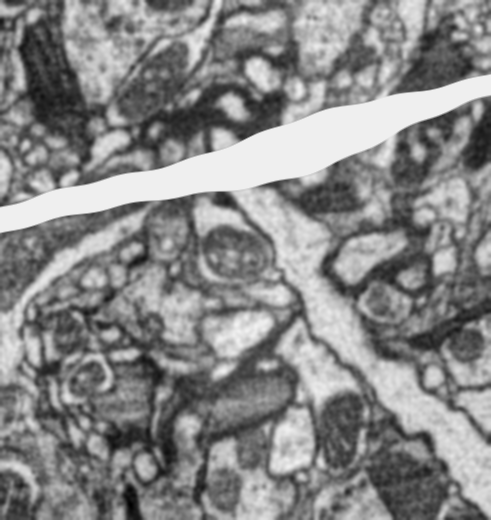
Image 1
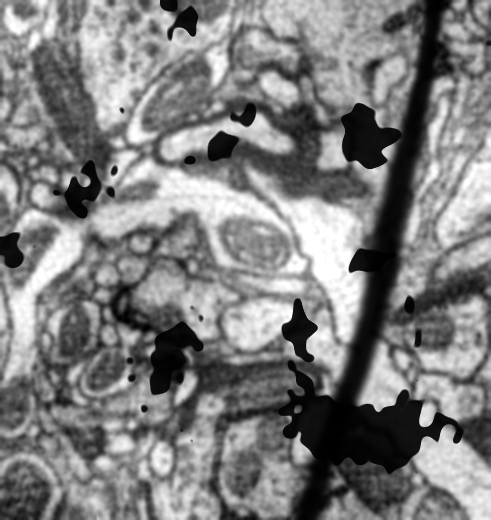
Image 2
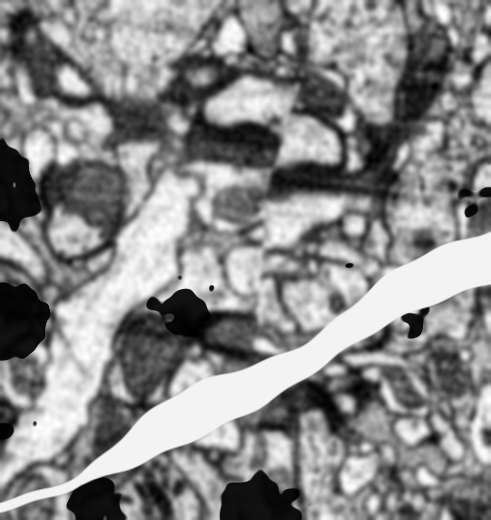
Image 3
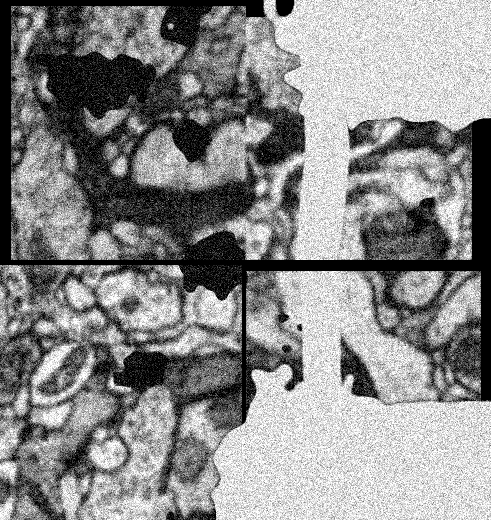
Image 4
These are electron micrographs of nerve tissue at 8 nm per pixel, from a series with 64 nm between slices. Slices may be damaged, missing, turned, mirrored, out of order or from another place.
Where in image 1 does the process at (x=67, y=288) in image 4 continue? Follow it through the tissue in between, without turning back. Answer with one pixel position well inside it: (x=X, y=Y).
(x=95, y=278)

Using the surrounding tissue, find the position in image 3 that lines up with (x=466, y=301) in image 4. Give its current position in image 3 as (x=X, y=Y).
(x=20, y=252)

